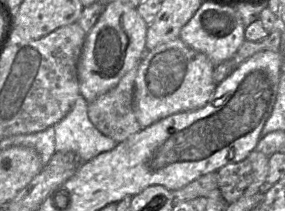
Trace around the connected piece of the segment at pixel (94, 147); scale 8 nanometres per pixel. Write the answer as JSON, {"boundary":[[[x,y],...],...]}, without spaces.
{"boundary":[[[80,94],[69,113],[54,125],[56,152],[73,151],[82,162],[110,151],[118,144],[93,125],[88,117],[88,104]]]}

